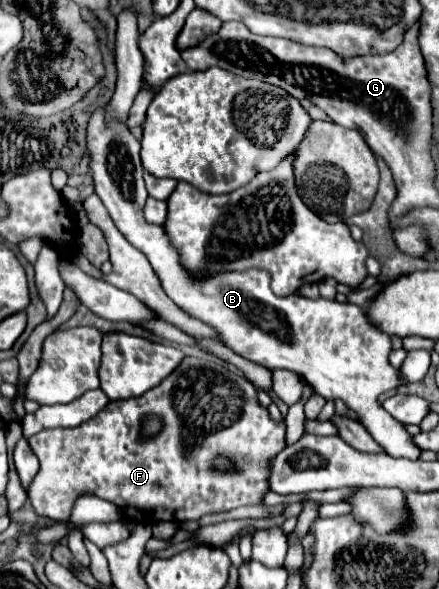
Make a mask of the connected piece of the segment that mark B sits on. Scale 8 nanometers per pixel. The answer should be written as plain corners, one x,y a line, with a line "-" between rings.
107,105
95,109
87,123
87,153
93,187
115,227
149,259
165,293
183,311
215,327
235,353
265,365
271,371
289,369
301,375
305,383
309,383
313,391
323,395
327,401
341,399
357,413
359,423
391,457
419,459
421,449
415,445
413,435
401,423
393,421
377,401
381,393
401,385
397,369
393,369
387,359
391,351
391,337
371,327
365,311
357,305
327,301
323,297
275,297
269,287
269,275
259,269
217,273
203,281
195,281
195,277
179,265
177,251
171,247
163,229
159,225
149,225
143,219
147,189
139,159
141,141
131,135
127,123
107,121
105,109

